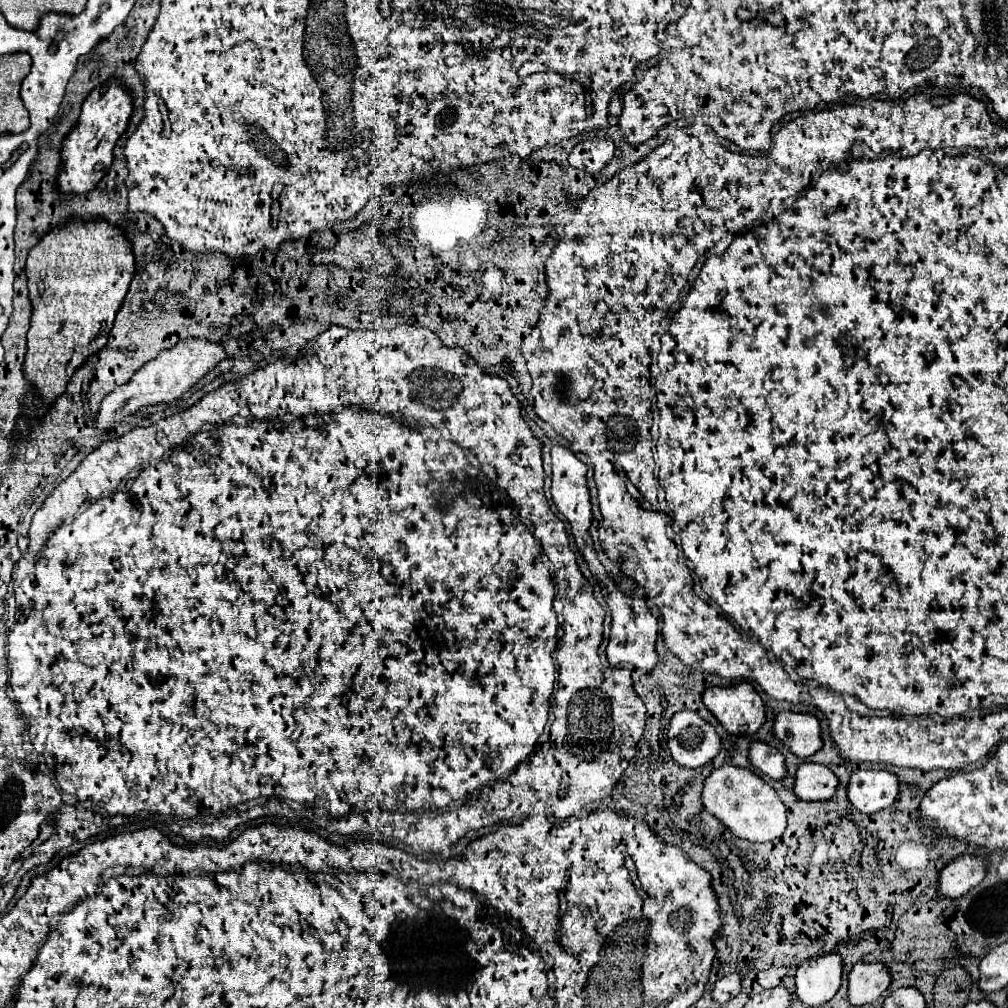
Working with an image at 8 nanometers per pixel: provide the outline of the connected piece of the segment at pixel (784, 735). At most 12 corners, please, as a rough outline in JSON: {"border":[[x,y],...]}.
{"border":[[779,712],[773,732],[799,758],[823,746],[811,714]]}

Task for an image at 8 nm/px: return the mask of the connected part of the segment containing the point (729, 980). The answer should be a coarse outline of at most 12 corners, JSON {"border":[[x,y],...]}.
{"border":[[729,974],[715,982],[713,1002],[723,1004],[741,990],[741,976]]}

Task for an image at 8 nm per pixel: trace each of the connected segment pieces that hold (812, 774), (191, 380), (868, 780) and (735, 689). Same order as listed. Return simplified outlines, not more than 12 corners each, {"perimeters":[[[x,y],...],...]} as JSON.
{"perimeters":[[[805,762],[795,774],[795,796],[829,800],[837,776]],[[189,338],[105,396],[107,432],[145,406],[187,392],[227,354]],[[857,770],[849,802],[863,814],[891,806],[899,780],[887,770]],[[747,682],[707,688],[703,704],[727,732],[751,736],[765,722]]]}

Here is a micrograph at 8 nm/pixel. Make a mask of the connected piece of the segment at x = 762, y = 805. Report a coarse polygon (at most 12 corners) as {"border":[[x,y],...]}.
{"border":[[715,768],[703,806],[737,838],[771,842],[785,806],[757,774]]}

